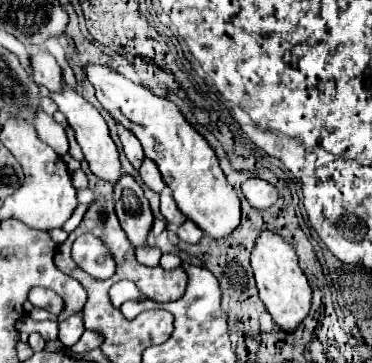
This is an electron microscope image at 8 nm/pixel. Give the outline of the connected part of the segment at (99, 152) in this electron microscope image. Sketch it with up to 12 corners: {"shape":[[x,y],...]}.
{"shape":[[64,87],[52,95],[66,115],[92,173],[118,173],[122,163],[104,117]]}

